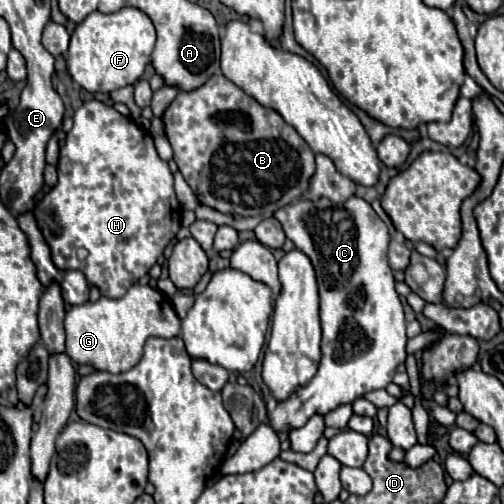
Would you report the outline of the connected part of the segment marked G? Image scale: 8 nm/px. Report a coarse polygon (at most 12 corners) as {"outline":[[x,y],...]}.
{"outline":[[132,285],[64,319],[66,355],[132,369],[146,339],[180,335],[172,301]]}

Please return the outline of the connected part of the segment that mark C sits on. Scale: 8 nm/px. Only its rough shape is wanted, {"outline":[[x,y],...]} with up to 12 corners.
{"outline":[[298,199],[274,219],[312,261],[322,359],[278,401],[300,429],[404,363],[388,227],[370,203]]}

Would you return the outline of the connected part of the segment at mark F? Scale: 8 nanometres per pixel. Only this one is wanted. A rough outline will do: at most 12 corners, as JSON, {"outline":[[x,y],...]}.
{"outline":[[134,7],[90,13],[66,57],[90,93],[134,85],[156,43]]}

